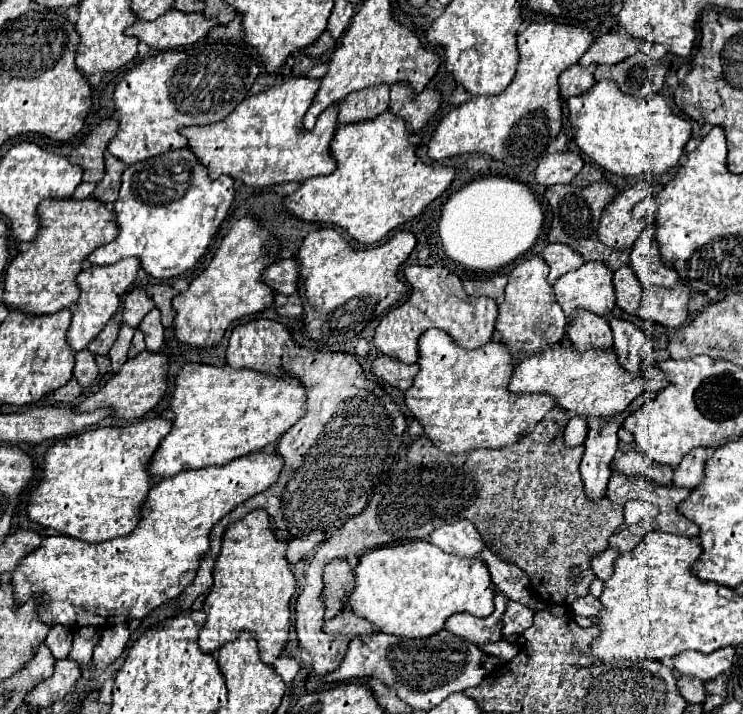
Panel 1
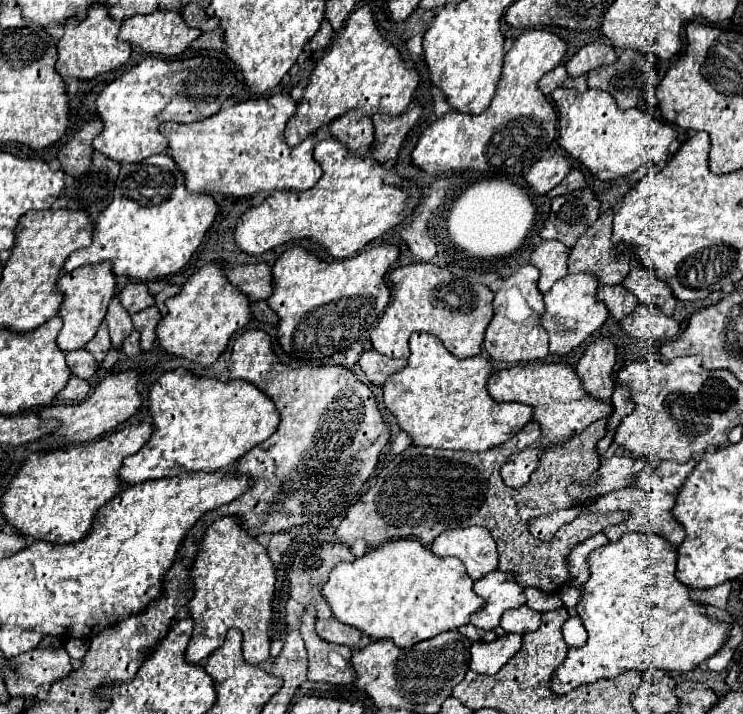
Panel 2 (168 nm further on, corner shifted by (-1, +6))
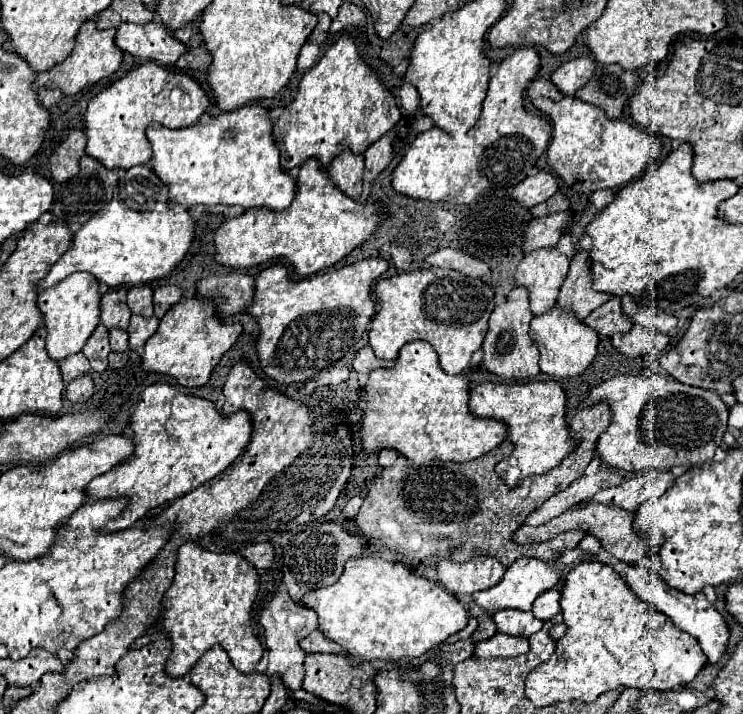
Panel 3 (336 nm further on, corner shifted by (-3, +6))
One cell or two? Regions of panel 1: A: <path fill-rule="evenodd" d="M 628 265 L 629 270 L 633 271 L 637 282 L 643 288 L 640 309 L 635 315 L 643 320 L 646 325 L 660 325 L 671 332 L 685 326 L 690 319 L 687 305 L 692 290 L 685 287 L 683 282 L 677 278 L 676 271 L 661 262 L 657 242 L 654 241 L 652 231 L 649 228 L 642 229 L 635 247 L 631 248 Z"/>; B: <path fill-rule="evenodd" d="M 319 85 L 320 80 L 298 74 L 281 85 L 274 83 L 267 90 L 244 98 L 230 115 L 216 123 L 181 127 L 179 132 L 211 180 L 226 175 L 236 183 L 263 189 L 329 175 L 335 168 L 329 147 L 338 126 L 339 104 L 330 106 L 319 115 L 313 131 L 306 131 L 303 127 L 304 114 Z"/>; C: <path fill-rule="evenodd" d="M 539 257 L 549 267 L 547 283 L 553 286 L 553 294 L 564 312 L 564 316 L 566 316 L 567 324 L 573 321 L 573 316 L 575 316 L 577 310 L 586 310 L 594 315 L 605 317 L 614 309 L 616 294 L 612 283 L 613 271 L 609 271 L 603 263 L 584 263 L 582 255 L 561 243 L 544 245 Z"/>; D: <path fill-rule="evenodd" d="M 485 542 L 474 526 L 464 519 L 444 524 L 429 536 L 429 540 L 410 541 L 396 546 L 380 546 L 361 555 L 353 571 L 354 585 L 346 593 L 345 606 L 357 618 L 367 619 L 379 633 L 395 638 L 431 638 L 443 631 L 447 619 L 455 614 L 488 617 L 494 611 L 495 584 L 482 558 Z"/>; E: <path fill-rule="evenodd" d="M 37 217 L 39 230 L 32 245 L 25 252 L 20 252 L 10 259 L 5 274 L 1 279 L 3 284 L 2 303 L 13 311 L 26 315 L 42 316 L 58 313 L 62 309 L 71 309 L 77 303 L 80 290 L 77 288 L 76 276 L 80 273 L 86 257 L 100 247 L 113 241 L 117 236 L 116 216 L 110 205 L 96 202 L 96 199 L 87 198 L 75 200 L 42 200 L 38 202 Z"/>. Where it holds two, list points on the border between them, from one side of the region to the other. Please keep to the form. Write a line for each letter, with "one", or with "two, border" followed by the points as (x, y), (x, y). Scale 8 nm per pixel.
A: two, border (680, 281), (671, 289), (651, 286), (643, 290)
B: one
C: two, border (584, 263), (578, 268), (565, 272), (553, 286)
D: two, border (428, 541), (456, 557), (481, 557)
E: one

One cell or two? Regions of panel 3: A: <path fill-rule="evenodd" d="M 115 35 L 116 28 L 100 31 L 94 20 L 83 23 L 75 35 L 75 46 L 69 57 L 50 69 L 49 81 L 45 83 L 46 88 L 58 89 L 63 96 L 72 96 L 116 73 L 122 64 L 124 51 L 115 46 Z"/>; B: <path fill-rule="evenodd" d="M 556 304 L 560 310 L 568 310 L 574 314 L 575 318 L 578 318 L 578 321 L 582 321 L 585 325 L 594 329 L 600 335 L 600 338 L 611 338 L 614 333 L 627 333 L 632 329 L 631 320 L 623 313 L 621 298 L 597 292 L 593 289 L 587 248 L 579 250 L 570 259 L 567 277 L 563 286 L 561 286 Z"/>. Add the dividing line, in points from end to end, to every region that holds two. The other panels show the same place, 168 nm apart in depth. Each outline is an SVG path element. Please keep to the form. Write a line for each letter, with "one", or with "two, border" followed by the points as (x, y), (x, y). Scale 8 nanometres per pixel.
A: one
B: two, border (611, 298), (597, 306), (584, 321)

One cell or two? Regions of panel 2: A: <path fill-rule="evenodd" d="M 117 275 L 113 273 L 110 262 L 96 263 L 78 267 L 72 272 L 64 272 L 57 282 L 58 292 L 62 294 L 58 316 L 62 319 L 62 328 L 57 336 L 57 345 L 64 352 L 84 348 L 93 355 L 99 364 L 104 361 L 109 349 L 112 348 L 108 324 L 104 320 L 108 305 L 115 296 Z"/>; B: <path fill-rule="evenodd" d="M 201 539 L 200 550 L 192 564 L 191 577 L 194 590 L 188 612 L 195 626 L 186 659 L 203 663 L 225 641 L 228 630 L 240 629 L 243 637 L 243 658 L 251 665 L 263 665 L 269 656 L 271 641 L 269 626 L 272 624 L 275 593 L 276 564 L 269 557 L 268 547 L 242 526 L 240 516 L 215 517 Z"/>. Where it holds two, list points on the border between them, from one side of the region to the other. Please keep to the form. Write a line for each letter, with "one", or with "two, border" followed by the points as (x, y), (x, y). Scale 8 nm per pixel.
A: two, border (104, 320), (98, 325), (84, 347)
B: one

